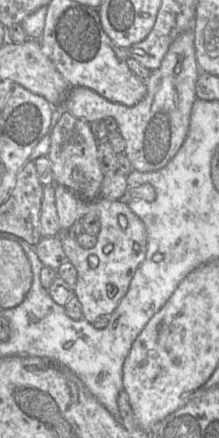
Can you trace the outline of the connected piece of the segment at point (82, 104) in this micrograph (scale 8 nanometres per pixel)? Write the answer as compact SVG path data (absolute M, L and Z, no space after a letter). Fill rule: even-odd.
M194 28L183 32L169 47L160 67L151 72L146 82L145 97L134 106L111 102L87 87L69 90L65 110L88 123L112 117L126 141L125 155L139 172L165 167L183 145L189 130L192 106L197 99L196 82L201 73L195 53Z

